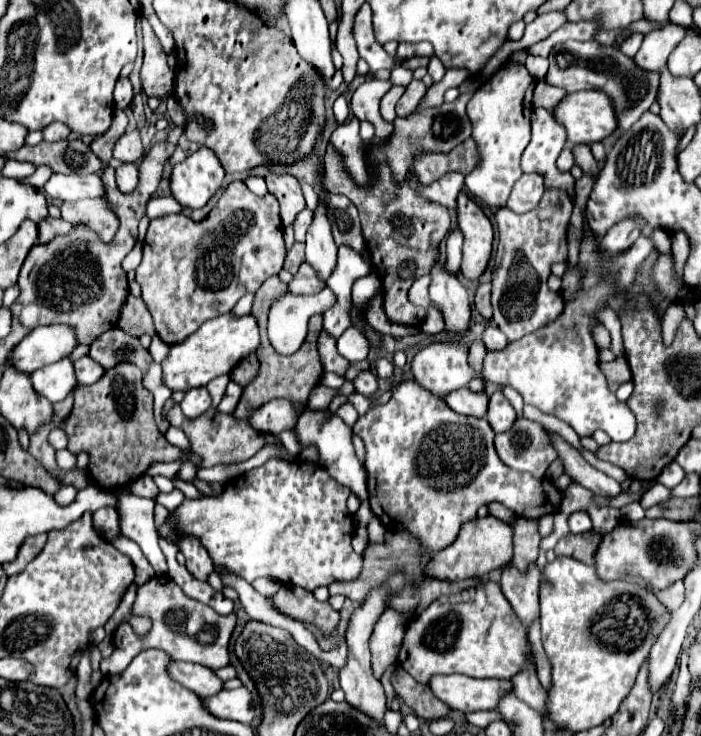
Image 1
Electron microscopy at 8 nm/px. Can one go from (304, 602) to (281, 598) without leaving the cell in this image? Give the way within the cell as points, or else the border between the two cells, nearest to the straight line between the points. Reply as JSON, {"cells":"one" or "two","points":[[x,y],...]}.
{"cells":"one","points":[[295,607]]}

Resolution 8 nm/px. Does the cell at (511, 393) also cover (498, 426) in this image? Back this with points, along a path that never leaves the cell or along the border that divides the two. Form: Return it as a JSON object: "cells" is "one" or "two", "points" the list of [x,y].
{"cells":"two","points":[[501,389],[504,392],[504,395],[507,397],[507,400],[509,400],[509,402],[514,406],[514,409],[516,410],[518,417]]}

